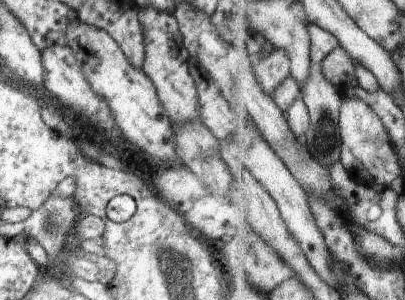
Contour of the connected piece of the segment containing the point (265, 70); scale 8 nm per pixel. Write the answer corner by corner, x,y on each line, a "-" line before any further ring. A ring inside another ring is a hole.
279,48
271,57
258,59
256,73
265,91
274,94
291,77
292,68
293,61
289,51

